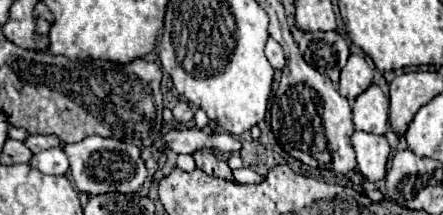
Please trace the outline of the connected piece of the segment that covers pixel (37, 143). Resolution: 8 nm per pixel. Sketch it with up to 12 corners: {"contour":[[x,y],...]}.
{"contour":[[28,136],[24,144],[36,154],[52,146],[64,148],[56,136]]}

